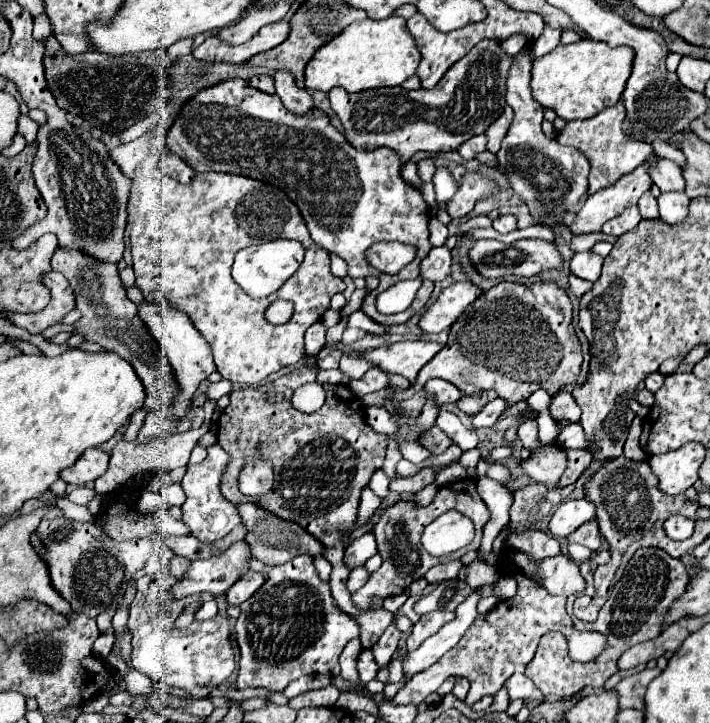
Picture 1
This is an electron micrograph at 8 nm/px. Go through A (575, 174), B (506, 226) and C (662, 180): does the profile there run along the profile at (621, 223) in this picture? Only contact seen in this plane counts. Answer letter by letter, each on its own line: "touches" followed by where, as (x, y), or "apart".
A: apart
B: apart
C: apart

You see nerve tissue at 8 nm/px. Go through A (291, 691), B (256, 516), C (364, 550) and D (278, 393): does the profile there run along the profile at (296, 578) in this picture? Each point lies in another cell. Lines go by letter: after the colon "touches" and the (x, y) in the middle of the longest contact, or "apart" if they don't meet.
A: touches (305, 675)
B: touches (293, 558)
C: apart
D: touches (344, 610)

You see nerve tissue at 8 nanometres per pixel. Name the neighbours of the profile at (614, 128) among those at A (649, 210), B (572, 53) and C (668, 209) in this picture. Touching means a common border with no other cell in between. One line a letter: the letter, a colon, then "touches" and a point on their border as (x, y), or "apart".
A: apart
B: touches (595, 114)
C: apart

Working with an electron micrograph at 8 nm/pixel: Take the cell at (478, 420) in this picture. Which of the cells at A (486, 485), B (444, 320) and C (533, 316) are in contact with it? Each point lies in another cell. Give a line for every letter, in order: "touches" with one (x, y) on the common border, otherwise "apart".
A: apart
B: apart
C: touches (504, 400)

